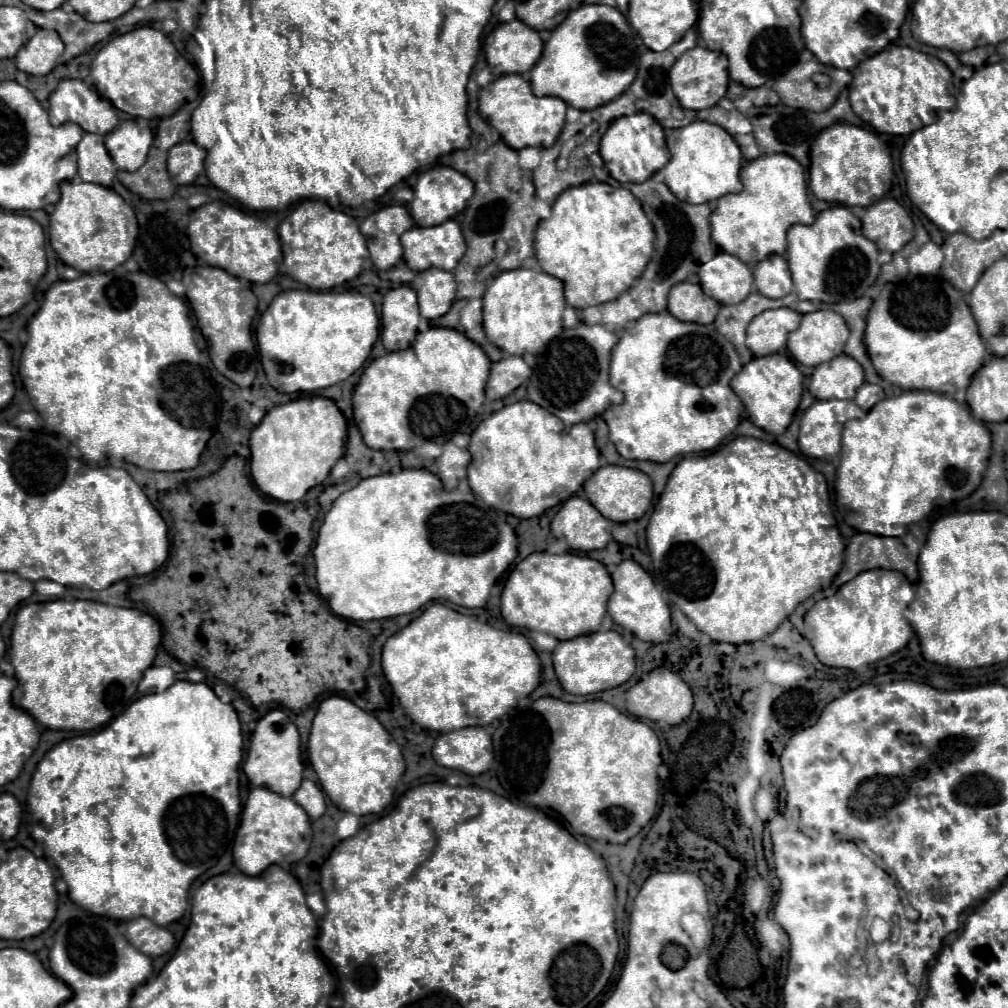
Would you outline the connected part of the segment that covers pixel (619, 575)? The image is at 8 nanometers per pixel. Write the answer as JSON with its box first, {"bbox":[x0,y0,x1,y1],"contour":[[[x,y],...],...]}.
{"bbox":[608,561,672,643],"contour":[[[622,561],[616,571],[612,573],[614,593],[608,599],[608,615],[612,621],[630,633],[634,633],[642,641],[650,643],[664,643],[672,637],[672,621],[670,621],[670,607],[654,587],[650,575],[636,563],[636,561]]]}

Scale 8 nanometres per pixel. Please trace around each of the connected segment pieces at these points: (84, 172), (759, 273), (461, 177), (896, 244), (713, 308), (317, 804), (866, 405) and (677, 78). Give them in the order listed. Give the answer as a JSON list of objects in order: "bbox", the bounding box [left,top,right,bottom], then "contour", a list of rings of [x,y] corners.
[{"bbox":[76,133,116,187],"contour":[[[84,133],[82,141],[76,147],[76,155],[78,155],[78,175],[82,181],[110,187],[112,179],[116,177],[116,169],[104,147],[102,135]]]},{"bbox":[752,255,792,299],"contour":[[[770,255],[764,261],[752,267],[754,285],[760,295],[770,299],[780,299],[792,293],[792,277],[788,269],[788,261],[780,255]]]},{"bbox":[408,165,474,227],"contour":[[[434,165],[428,171],[424,171],[414,187],[414,199],[410,201],[408,209],[416,225],[420,227],[432,227],[436,223],[444,223],[452,219],[456,213],[464,211],[468,199],[472,197],[474,183],[460,171],[446,167],[446,165]]]},{"bbox":[851,199,914,253],"contour":[[[880,199],[868,209],[851,208],[853,214],[862,218],[862,235],[872,239],[880,251],[896,253],[900,251],[914,235],[914,223],[906,209],[894,199]]]},{"bbox":[668,281,720,325],"contour":[[[682,281],[670,289],[668,311],[680,321],[694,321],[708,325],[716,317],[718,309],[720,305],[712,297],[704,295],[698,283]]]},{"bbox":[292,779,326,819],"contour":[[[304,779],[302,785],[298,787],[298,791],[292,797],[296,799],[296,803],[300,803],[300,807],[304,807],[304,811],[308,813],[310,819],[318,819],[326,809],[324,793],[314,781]]]},{"bbox":[856,383,884,411],"contour":[[[864,383],[860,387],[860,391],[856,393],[856,405],[862,409],[862,411],[868,411],[872,409],[880,399],[884,399],[884,391],[880,385],[872,385],[872,383]]]},{"bbox":[670,47,728,109],"contour":[[[694,47],[682,53],[682,57],[670,69],[670,85],[684,109],[708,109],[714,107],[728,89],[728,59],[724,53],[710,51],[706,47]]]}]

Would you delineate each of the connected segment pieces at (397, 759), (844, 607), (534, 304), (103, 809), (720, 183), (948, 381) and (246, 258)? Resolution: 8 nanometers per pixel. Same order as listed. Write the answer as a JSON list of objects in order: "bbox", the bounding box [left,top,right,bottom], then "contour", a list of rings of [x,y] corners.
[{"bbox":[308,695,404,815],"contour":[[[340,695],[326,697],[318,705],[318,713],[312,721],[312,731],[308,737],[308,755],[310,763],[318,775],[318,781],[324,793],[334,801],[340,811],[348,811],[354,815],[368,815],[368,813],[382,813],[394,797],[394,789],[404,773],[404,757],[400,753],[398,743],[392,735],[382,727],[382,723],[374,717],[356,707],[352,701]]]},{"bbox":[804,571,914,669],"contour":[[[864,571],[852,581],[844,583],[834,597],[818,601],[804,617],[812,633],[812,647],[820,663],[828,667],[858,669],[862,665],[880,661],[898,649],[906,647],[914,635],[904,619],[908,603],[914,599],[914,586],[900,571]]]},{"bbox":[482,267,566,355],"contour":[[[524,267],[504,271],[488,285],[482,301],[488,341],[510,355],[536,355],[562,331],[562,313],[566,309],[564,285],[544,271]]]},{"bbox":[25,681,242,927],"contour":[[[176,681],[162,693],[152,693],[136,699],[126,711],[122,711],[100,731],[66,739],[54,745],[44,755],[44,759],[38,763],[32,775],[25,804],[25,811],[32,815],[32,837],[44,845],[46,859],[58,867],[62,879],[68,885],[70,899],[82,909],[112,919],[148,917],[162,927],[170,925],[172,921],[178,921],[184,915],[188,905],[188,889],[192,881],[208,869],[210,865],[208,859],[218,859],[232,845],[240,817],[240,795],[238,795],[240,761],[242,761],[242,733],[234,707],[222,703],[206,683]]]},{"bbox":[662,121,742,203],"contour":[[[694,121],[680,129],[670,129],[666,133],[666,145],[672,159],[662,169],[664,183],[668,189],[688,203],[708,203],[720,199],[722,195],[740,191],[742,183],[738,179],[742,155],[736,141],[720,127],[708,121]]]},{"bbox":[864,275,986,395],"contour":[[[914,275],[884,285],[868,313],[864,343],[882,379],[904,391],[922,389],[946,395],[968,387],[986,351],[962,293],[942,277]]]},{"bbox":[186,201,282,283],"contour":[[[212,201],[192,209],[186,233],[190,239],[190,249],[200,261],[212,267],[220,267],[230,275],[250,283],[268,283],[278,273],[278,265],[282,261],[278,233],[264,221],[224,205],[222,201]]]}]

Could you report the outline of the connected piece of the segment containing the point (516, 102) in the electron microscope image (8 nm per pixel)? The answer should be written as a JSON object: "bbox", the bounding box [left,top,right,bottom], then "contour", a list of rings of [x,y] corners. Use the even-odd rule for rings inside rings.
{"bbox":[478,75,568,151],"contour":[[[502,75],[482,87],[478,97],[478,113],[502,135],[508,147],[520,151],[524,147],[552,147],[558,139],[568,105],[556,97],[536,97],[530,83],[522,75]]]}

